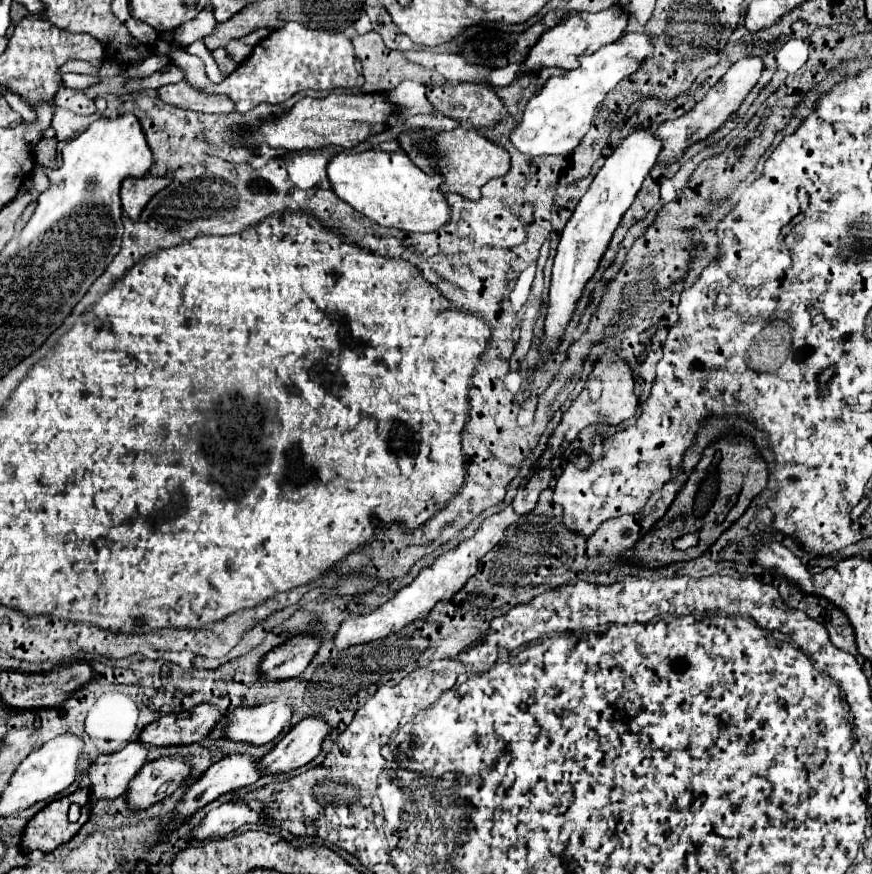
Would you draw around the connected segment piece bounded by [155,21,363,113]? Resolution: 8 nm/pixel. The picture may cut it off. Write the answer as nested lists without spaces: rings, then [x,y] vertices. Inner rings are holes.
[[[295,21],[273,31],[269,37],[257,43],[253,47],[253,53],[219,85],[207,81],[203,61],[199,57],[187,55],[181,49],[173,51],[169,49],[169,43],[165,41],[157,41],[155,49],[157,53],[169,55],[171,61],[185,71],[185,79],[189,79],[193,87],[231,97],[239,113],[245,113],[253,105],[259,105],[263,101],[267,103],[287,101],[291,95],[305,89],[323,91],[323,89],[335,89],[335,87],[361,87],[363,85],[363,75],[355,69],[353,45],[343,33],[331,35],[329,31],[307,29]]]

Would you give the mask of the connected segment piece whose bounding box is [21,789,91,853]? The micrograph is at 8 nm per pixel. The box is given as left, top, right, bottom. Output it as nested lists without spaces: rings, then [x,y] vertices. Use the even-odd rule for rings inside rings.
[[[77,789],[75,793],[59,797],[51,801],[45,809],[41,809],[25,827],[25,837],[21,839],[21,845],[25,845],[27,851],[39,849],[43,853],[49,853],[61,843],[67,843],[83,827],[89,815],[91,815],[89,789]],[[71,803],[81,805],[81,817],[75,823],[67,819]]]

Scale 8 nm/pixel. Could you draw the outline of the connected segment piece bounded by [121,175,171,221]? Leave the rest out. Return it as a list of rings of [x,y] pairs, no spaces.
[[[145,175],[141,179],[125,179],[121,185],[121,201],[123,201],[123,213],[127,217],[133,217],[133,221],[137,221],[141,209],[147,205],[149,197],[153,197],[153,193],[161,191],[163,187],[167,187],[171,183],[171,175],[165,177],[153,177],[153,175]]]

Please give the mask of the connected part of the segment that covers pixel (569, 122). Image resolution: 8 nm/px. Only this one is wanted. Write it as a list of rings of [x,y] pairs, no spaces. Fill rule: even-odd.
[[[627,33],[617,43],[605,45],[593,55],[581,55],[577,69],[571,69],[559,77],[549,77],[545,85],[529,97],[521,113],[521,121],[511,131],[509,141],[529,157],[571,153],[591,129],[597,105],[621,79],[637,71],[643,57],[649,57],[651,53],[653,53],[651,35]]]

